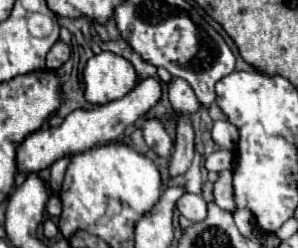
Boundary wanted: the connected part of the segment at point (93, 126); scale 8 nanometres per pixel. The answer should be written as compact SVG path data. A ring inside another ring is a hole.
M143 78L125 98L117 102L109 102L93 110L75 110L63 120L59 128L43 128L27 136L17 152L17 162L19 162L17 166L19 170L25 170L25 172L39 172L51 166L63 154L79 154L79 152L91 150L93 146L119 140L125 128L131 126L141 116L145 116L159 102L159 98L161 98L161 82L157 78Z

